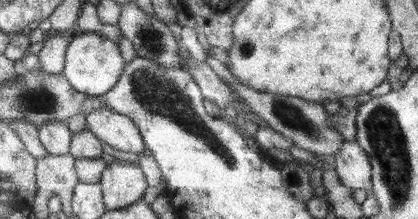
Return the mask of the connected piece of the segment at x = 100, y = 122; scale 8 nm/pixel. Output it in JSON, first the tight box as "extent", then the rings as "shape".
{"extent":[86,107,147,153],"shape":[[[101,107],[89,113],[86,117],[87,129],[118,151],[142,153],[147,148],[143,133],[136,122],[115,109]]]}

